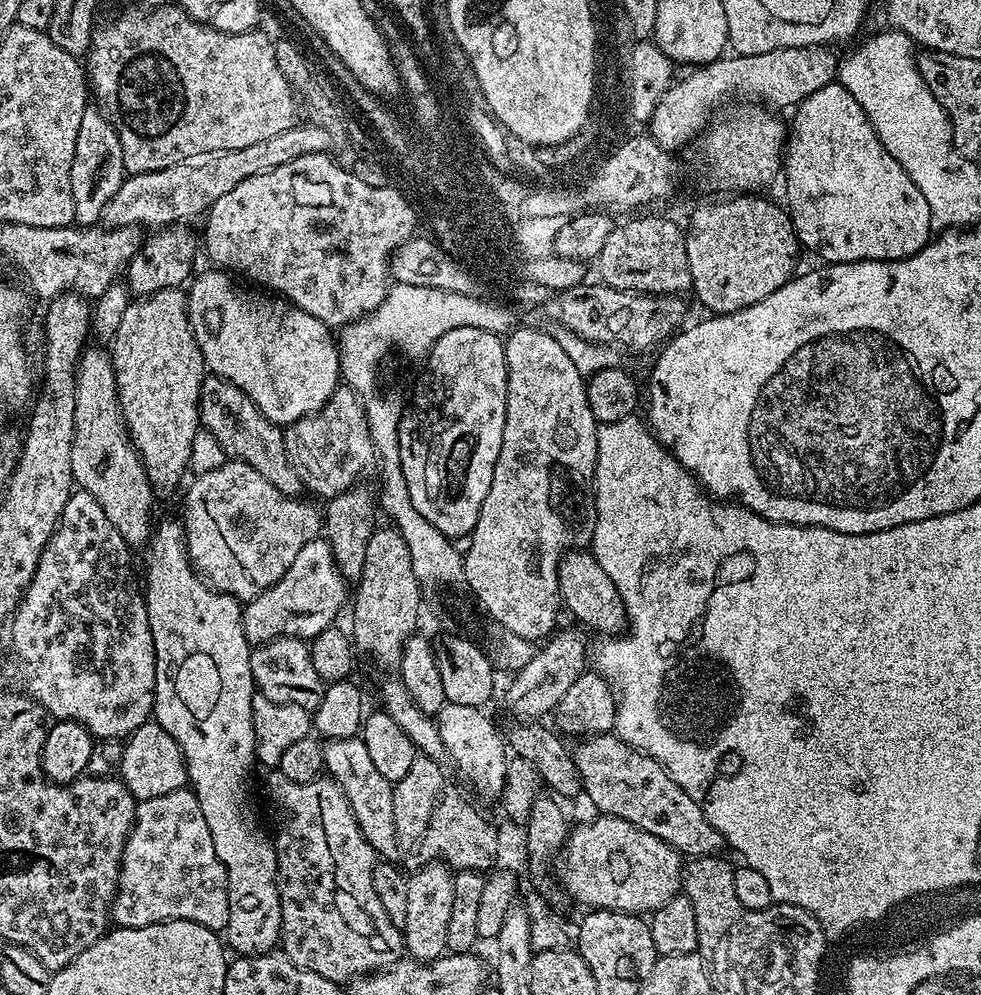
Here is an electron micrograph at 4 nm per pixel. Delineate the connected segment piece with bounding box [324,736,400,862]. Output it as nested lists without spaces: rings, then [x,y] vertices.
[[[360,736],[338,738],[324,744],[324,772],[340,785],[350,802],[350,810],[377,857],[388,862],[400,860],[398,830],[394,830],[393,781],[382,778],[366,751],[366,742]]]

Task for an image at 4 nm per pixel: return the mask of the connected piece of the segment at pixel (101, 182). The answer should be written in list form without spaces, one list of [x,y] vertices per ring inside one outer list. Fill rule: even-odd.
[[[89,106],[82,114],[82,123],[78,125],[78,138],[74,141],[74,162],[70,162],[70,194],[74,198],[75,223],[80,226],[99,225],[110,198],[118,194],[124,179],[126,173],[122,158],[122,142],[118,142],[118,134],[114,126],[110,126],[103,112],[95,106]]]

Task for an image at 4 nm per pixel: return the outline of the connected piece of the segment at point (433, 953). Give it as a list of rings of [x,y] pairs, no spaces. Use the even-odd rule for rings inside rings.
[[[437,862],[415,869],[406,886],[406,926],[402,930],[404,951],[413,960],[436,960],[448,952],[446,933],[450,927],[450,909],[454,903],[454,872],[447,864]]]

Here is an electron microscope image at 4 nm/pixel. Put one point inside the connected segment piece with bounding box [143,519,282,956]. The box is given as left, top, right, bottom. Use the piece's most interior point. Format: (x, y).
(204, 690)

